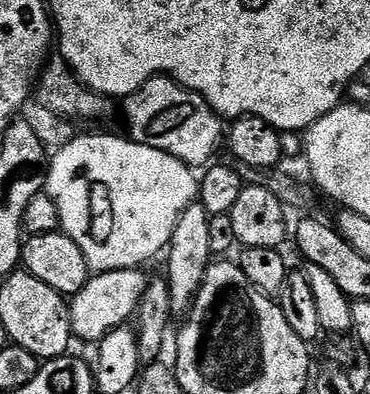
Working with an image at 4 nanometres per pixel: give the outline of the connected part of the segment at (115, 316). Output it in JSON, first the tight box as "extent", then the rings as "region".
{"extent":[70,267,149,345],"region":[[[130,267],[116,271],[101,271],[92,274],[81,290],[70,300],[71,329],[76,340],[84,339],[91,345],[98,344],[113,329],[124,326],[127,318],[139,310],[143,294],[147,289],[149,275],[146,270]]]}

